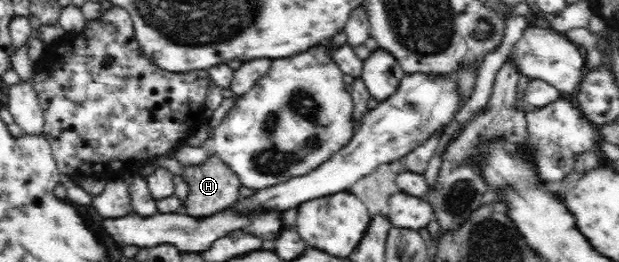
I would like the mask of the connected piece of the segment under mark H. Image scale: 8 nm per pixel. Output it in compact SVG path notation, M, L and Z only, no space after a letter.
M209 155L201 165L183 166L181 176L188 184L188 193L183 203L185 212L192 217L208 217L235 206L241 183L237 175L218 157Z

